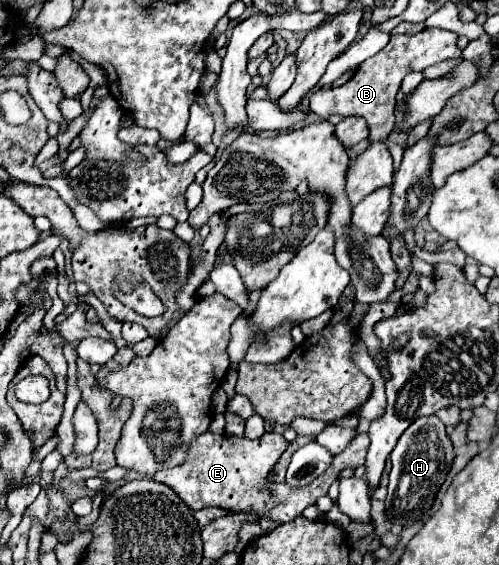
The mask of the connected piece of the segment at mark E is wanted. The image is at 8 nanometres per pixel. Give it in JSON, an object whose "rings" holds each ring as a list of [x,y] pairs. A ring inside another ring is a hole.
{"rings":[[[204,432],[196,442],[192,442],[184,464],[176,468],[160,470],[160,474],[152,476],[152,480],[160,480],[172,486],[172,490],[176,490],[176,494],[180,494],[180,498],[186,500],[186,504],[192,510],[218,506],[218,508],[228,508],[232,512],[254,512],[260,514],[260,518],[272,518],[284,524],[284,522],[292,522],[296,516],[300,516],[300,510],[304,510],[306,506],[314,504],[320,496],[324,496],[330,484],[334,482],[334,478],[338,478],[338,474],[344,468],[348,466],[358,468],[364,464],[364,456],[368,450],[368,434],[358,434],[346,446],[344,452],[332,458],[332,464],[322,474],[322,478],[316,478],[310,486],[304,488],[290,488],[288,484],[268,486],[266,476],[278,462],[278,458],[288,444],[284,436],[276,432],[266,432],[256,440],[228,436],[228,434],[216,436],[212,432]]]}

